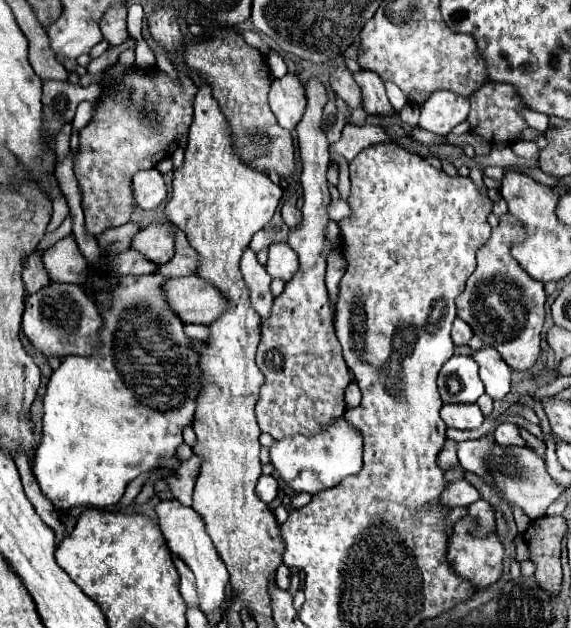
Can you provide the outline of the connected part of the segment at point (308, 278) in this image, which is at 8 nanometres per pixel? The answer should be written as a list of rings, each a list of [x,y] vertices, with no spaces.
[[[311,78],[305,84],[305,94],[307,94],[307,110],[297,124],[297,136],[299,136],[299,152],[301,152],[301,162],[303,162],[303,174],[301,174],[301,186],[303,186],[303,224],[295,230],[289,232],[289,246],[297,252],[299,256],[299,270],[297,274],[285,284],[285,290],[281,296],[275,298],[273,308],[269,318],[261,320],[261,342],[257,350],[257,366],[265,376],[265,384],[261,386],[261,398],[255,406],[257,412],[257,422],[261,432],[271,434],[275,440],[293,436],[293,434],[303,434],[303,436],[313,436],[317,434],[325,424],[329,424],[333,418],[341,416],[345,412],[345,402],[343,394],[347,384],[351,382],[349,368],[343,360],[341,354],[341,344],[337,342],[335,330],[333,330],[333,306],[329,302],[329,294],[325,288],[325,258],[333,248],[339,248],[339,242],[333,246],[325,238],[325,226],[329,222],[329,216],[325,212],[327,204],[331,202],[329,190],[327,190],[327,178],[325,172],[329,168],[329,142],[325,138],[325,132],[321,130],[321,114],[327,104],[327,90],[325,84],[319,78]]]

